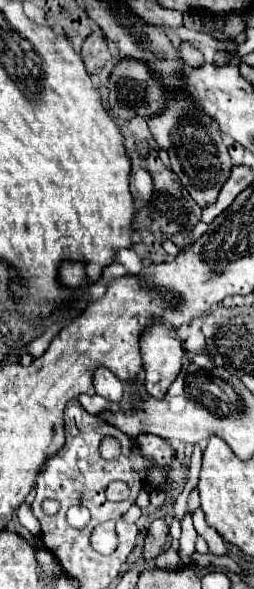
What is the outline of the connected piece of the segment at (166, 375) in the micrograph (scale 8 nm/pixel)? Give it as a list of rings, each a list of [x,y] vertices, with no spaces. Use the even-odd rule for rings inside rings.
[[[155,321],[141,337],[141,353],[145,361],[145,389],[151,397],[163,399],[181,371],[181,359],[185,355],[183,343],[163,321]]]

